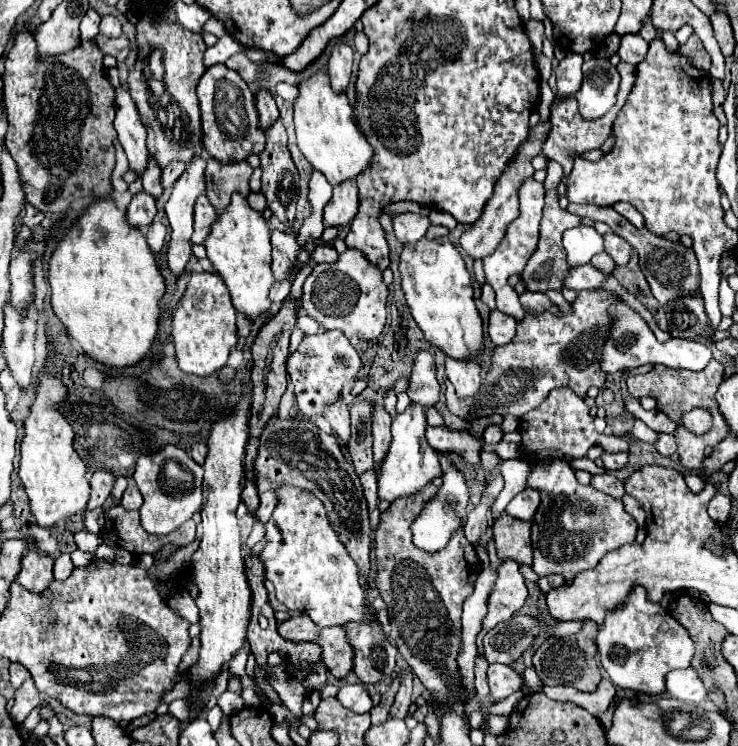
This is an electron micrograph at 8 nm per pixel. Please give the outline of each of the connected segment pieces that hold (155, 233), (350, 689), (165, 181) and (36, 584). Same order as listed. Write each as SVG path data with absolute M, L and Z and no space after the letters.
M153 221L153 225L149 225L149 229L147 229L147 243L149 243L151 251L155 251L155 253L161 251L163 241L165 241L165 235L167 235L167 231L165 231L165 225L163 223Z
M343 685L337 693L337 701L355 713L369 713L373 703L363 685Z
M181 161L169 163L169 165L161 171L161 187L163 187L163 189L171 189L173 183L177 181L177 177L181 177L183 171L185 171L185 163L181 163Z
M35 551L27 553L21 559L17 581L31 591L43 591L53 581L53 559Z

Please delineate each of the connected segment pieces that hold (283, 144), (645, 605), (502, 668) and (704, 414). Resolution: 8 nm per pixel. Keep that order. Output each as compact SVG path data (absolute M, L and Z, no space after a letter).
M279 119L267 129L267 145L265 145L265 151L259 157L261 157L261 171L263 171L261 191L267 197L267 207L273 211L273 215L279 221L283 221L287 225L293 225L295 203L297 203L297 197L299 197L299 173L297 173L297 167L295 167L295 163L289 155L287 133L285 133L285 127L281 125Z
M641 585L633 589L623 607L607 613L603 625L597 631L595 645L601 665L613 685L647 695L663 693L665 675L673 669L687 669L695 651L687 629L677 619L673 619L667 609L649 601Z
M489 665L487 669L493 701L503 701L523 685L523 677L507 665Z
M693 409L691 413L687 413L685 415L685 425L687 425L687 429L691 429L693 433L705 433L709 427L711 427L711 415L709 415L709 411L705 411L705 409Z

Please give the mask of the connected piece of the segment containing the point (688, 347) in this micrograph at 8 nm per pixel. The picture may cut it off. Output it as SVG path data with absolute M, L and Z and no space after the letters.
M617 303L609 307L609 331L603 345L603 357L601 357L601 369L603 373L617 373L627 371L631 367L639 365L667 365L675 369L689 369L689 371L701 371L707 367L707 363L713 359L713 353L709 345L701 341L689 341L689 339L673 339L673 343L659 343L649 329L647 321L627 303Z

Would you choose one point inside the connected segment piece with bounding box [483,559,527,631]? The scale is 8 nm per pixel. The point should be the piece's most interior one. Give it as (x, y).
(507, 598)

